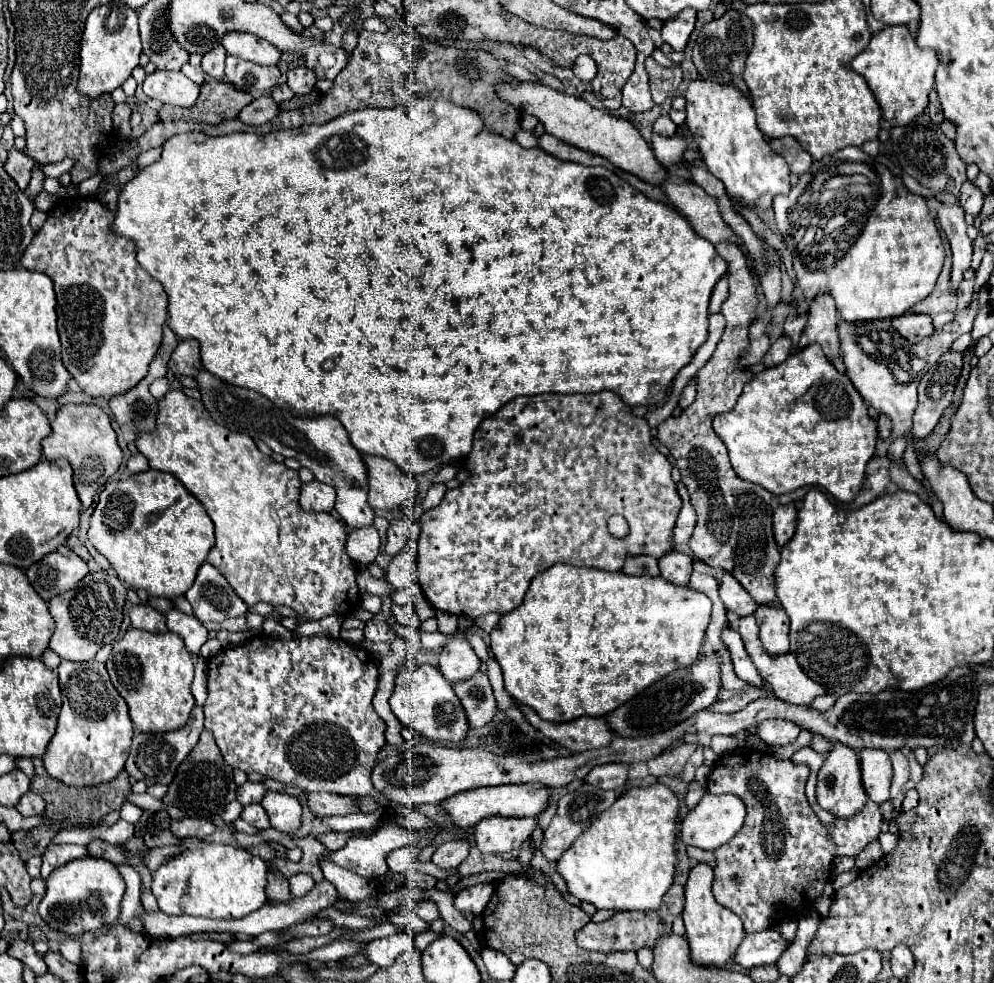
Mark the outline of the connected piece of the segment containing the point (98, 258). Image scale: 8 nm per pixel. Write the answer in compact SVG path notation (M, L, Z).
M64 197L48 213L44 227L34 235L22 255L22 267L46 273L54 281L58 299L58 333L62 341L62 361L84 393L92 397L114 397L136 387L146 375L160 349L166 315L166 293L136 263L134 243L126 237L110 235L114 215L94 197Z

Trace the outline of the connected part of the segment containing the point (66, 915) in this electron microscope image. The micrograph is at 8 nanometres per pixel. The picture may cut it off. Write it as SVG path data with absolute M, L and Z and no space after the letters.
M84 857L62 865L46 881L46 895L40 903L40 917L48 927L70 937L80 937L114 923L120 917L120 905L126 885L116 871L116 865L96 857Z

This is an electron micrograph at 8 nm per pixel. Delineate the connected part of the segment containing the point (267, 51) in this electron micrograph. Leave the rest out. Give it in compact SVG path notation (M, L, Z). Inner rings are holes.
M234 31L222 39L222 45L228 55L236 55L258 65L276 65L280 61L280 53L274 45L250 33Z

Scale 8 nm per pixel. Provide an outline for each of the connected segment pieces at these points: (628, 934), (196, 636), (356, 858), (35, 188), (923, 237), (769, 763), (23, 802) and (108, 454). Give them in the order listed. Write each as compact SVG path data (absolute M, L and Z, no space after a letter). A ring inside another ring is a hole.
M674 883L670 887L670 893L666 893L666 899L662 901L662 907L658 911L646 911L646 913L622 911L622 913L614 913L610 919L602 921L602 923L590 921L586 927L582 927L576 933L576 943L578 943L578 947L582 947L586 951L602 951L602 953L638 951L644 947L652 949L656 945L656 939L672 933L672 923L682 913L682 907L684 907L684 887Z
M170 609L166 615L166 625L172 633L180 635L186 643L186 649L190 653L198 653L200 647L206 643L208 639L208 631L202 623L198 623L198 619L194 619L192 615L186 615L178 609Z
M382 823L372 835L360 835L360 837L350 837L346 847L330 853L328 857L338 857L338 865L344 869L350 869L358 873L360 877L374 879L380 875L388 873L386 857L410 843L414 843L412 831L398 823Z
M36 165L34 175L32 175L32 179L30 179L30 185L28 185L28 189L26 189L26 195L28 195L28 199L30 199L32 203L36 201L36 197L38 197L40 191L42 191L42 181L44 181L44 175L40 173L40 169L38 169L38 165Z
M846 149L814 161L812 167L800 175L798 185L790 189L788 197L774 199L774 215L778 231L792 253L796 281L790 305L796 307L798 317L808 313L819 291L834 297L840 317L848 323L898 317L922 301L922 297L930 295L944 263L942 239L924 197L910 193L898 177L884 165L874 163L862 149Z
M734 751L724 755L708 777L708 793L734 793L744 801L748 811L742 831L734 839L730 839L730 843L714 851L716 867L712 885L714 899L720 905L732 909L744 921L746 933L768 929L772 925L772 915L780 905L786 905L790 909L802 909L804 905L812 903L812 899L822 895L824 883L830 879L834 855L856 855L880 835L882 815L874 801L868 801L864 809L852 819L836 819L834 825L824 825L808 805L808 799L804 795L808 773L810 769L806 765L776 759L770 753Z
M26 793L26 795L18 801L16 809L18 809L22 815L26 815L26 817L42 815L42 813L46 811L46 803L44 803L44 799L42 799L40 795L36 795L36 793Z
M64 405L54 423L52 433L42 441L42 455L50 461L68 459L74 469L74 487L82 507L92 507L94 497L102 491L108 479L118 471L122 463L122 449L116 441L116 431L110 425L108 415L100 407L90 405Z

